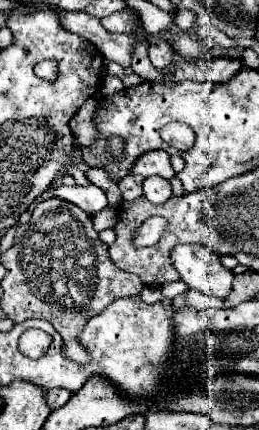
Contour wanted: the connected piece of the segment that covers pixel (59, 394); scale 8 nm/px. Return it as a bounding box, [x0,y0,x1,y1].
[46,388,72,410]

